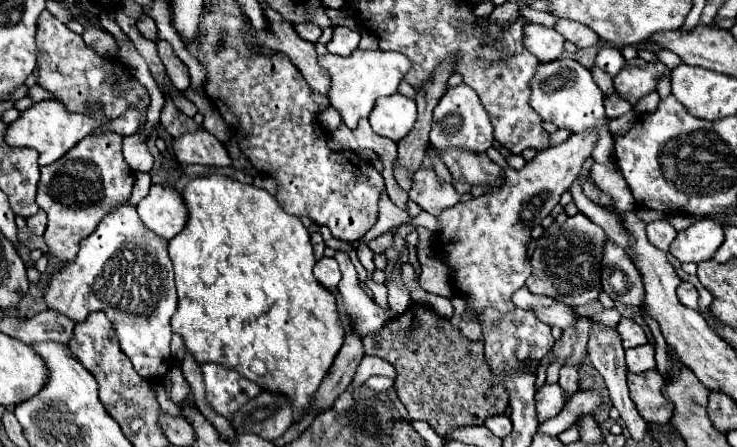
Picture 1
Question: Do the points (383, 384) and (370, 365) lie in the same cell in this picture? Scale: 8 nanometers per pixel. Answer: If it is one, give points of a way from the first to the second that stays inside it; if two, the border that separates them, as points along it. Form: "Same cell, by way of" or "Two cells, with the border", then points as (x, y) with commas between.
Two cells, with the border (364, 386), (364, 383), (373, 376), (384, 376), (387, 378), (391, 378), (391, 380), (395, 379)

